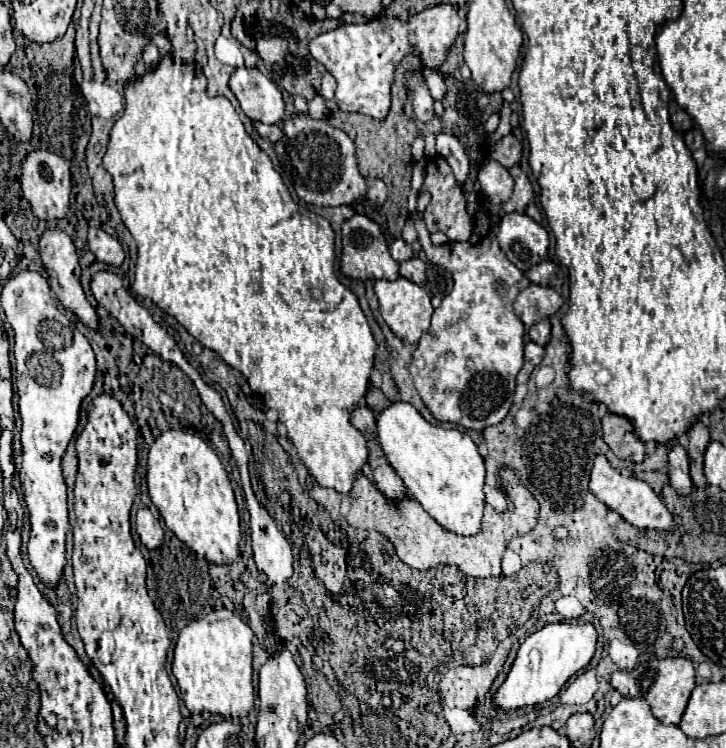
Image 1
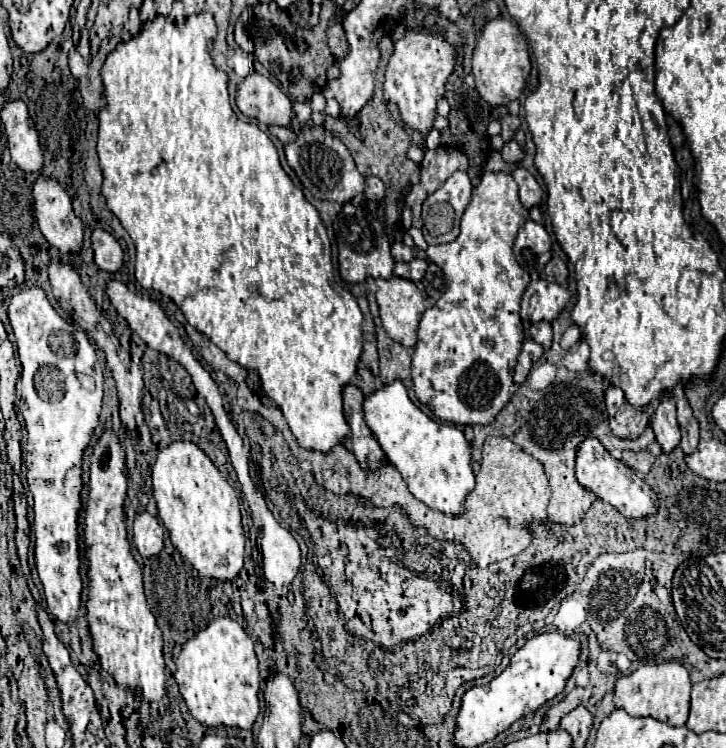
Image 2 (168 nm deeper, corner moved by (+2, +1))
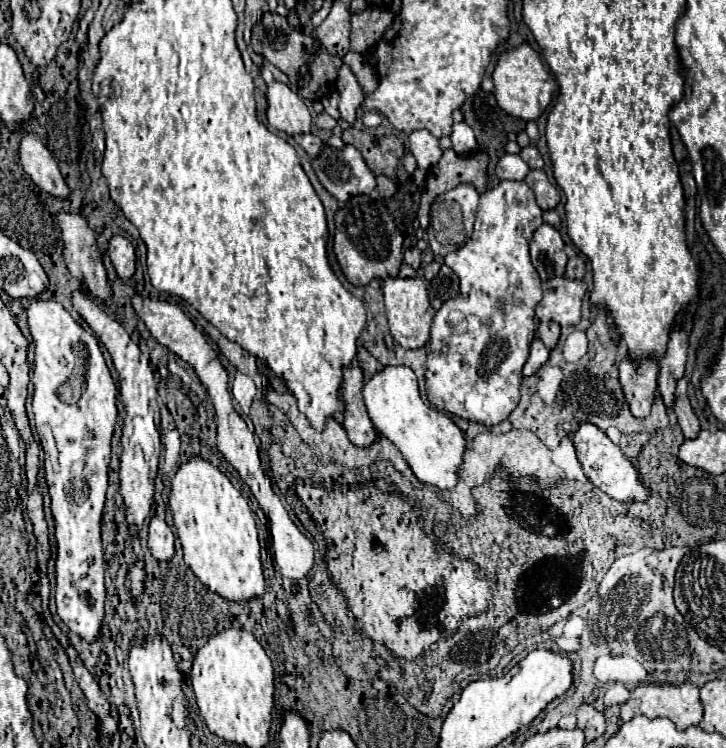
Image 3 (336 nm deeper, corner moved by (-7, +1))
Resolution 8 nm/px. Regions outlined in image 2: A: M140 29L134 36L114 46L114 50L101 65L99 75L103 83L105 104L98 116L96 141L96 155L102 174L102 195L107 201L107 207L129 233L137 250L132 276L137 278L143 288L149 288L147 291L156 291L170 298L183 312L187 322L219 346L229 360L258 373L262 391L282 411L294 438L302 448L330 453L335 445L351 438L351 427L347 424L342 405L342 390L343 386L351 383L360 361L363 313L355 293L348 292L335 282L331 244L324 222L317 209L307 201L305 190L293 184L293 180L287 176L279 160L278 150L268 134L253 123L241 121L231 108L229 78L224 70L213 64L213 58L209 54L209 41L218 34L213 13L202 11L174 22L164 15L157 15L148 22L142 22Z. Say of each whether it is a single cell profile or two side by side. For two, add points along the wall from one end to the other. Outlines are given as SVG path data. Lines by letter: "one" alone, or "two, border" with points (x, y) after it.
A: one

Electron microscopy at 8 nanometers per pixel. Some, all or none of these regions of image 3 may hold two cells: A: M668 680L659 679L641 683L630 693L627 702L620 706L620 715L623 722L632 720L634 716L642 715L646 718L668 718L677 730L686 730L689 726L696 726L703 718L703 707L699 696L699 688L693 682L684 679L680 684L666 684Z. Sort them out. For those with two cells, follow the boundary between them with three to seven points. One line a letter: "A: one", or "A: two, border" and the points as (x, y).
A: one

